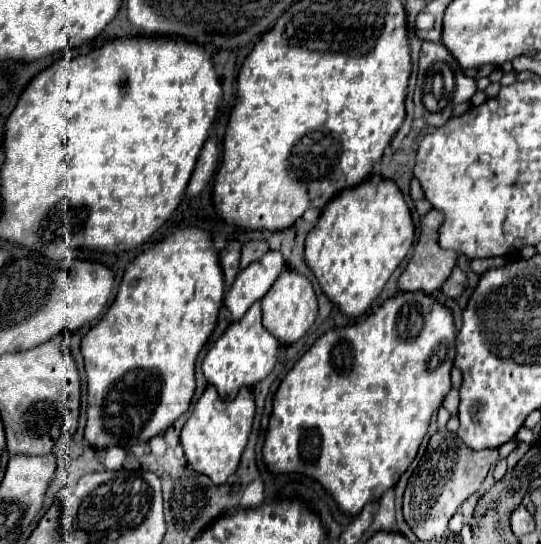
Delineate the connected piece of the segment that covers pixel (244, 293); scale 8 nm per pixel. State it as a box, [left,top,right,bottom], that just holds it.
[225,251,287,319]

